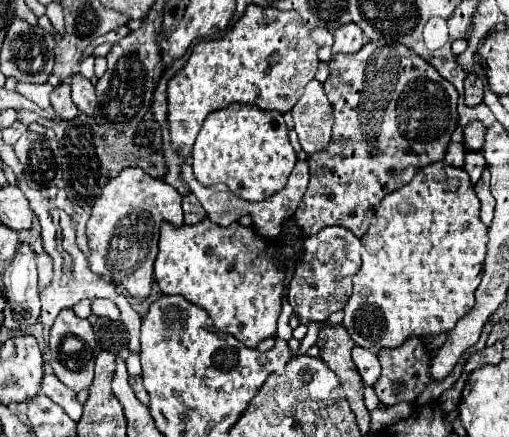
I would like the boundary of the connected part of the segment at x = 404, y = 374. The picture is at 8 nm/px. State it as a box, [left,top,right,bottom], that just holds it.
[375,338,433,406]

